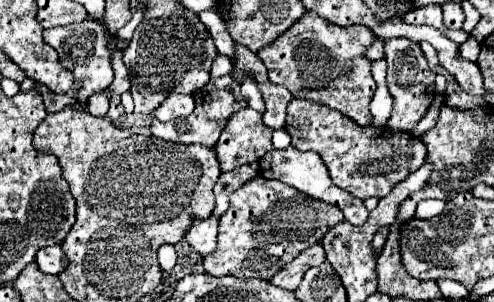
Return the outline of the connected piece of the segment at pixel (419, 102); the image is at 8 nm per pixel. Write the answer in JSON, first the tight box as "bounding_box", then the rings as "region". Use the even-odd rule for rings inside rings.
{"bounding_box":[385,38,435,132],"region":[[[407,38],[385,40],[385,60],[389,64],[387,86],[393,96],[393,112],[391,112],[391,118],[387,120],[387,126],[391,130],[411,132],[415,128],[415,122],[419,122],[419,118],[423,118],[423,114],[427,114],[427,108],[433,102],[435,74],[429,70],[419,44],[411,42]]]}

